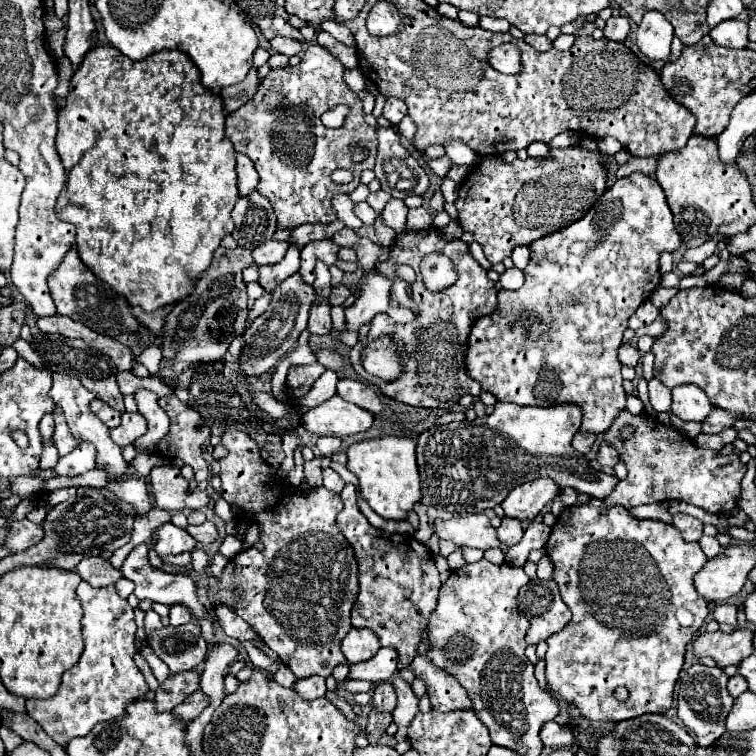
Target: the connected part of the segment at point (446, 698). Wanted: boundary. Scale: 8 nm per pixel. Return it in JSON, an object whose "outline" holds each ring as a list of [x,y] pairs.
{"outline":[[[425,629],[421,635],[421,643],[417,647],[417,657],[411,661],[411,669],[415,677],[427,683],[427,695],[431,699],[433,709],[459,711],[459,707],[471,707],[471,699],[467,691],[453,675],[433,665],[433,661],[427,657],[429,651],[431,651],[431,643],[427,639],[427,629]]]}

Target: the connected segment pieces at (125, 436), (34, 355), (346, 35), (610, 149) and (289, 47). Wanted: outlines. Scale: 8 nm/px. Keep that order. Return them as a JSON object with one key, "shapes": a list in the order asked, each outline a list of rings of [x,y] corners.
{"shapes":[[[[123,413],[121,415],[121,425],[111,429],[111,439],[123,449],[131,443],[135,443],[137,437],[147,433],[147,423],[141,413]]],[[[19,338],[17,341],[15,341],[15,343],[13,343],[12,346],[15,348],[20,357],[33,364],[37,368],[44,368],[41,355],[39,355],[39,352],[29,343]]],[[[323,21],[323,23],[321,23],[321,29],[323,29],[323,31],[327,31],[331,37],[335,37],[337,41],[341,41],[341,43],[345,43],[345,45],[355,47],[355,39],[351,39],[351,31],[347,31],[347,27],[345,27],[345,25],[335,23],[335,21]]],[[[610,136],[604,137],[603,139],[597,138],[596,142],[601,152],[604,154],[607,153],[609,156],[613,156],[622,149],[621,143]]],[[[279,37],[279,39],[273,39],[269,41],[271,49],[275,53],[285,53],[287,57],[293,57],[293,55],[299,55],[303,51],[303,43],[297,41],[297,39],[291,39],[291,37]]]]}

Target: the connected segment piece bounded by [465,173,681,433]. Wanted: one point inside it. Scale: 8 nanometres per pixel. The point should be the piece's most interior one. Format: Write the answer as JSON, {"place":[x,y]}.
{"place":[555,340]}

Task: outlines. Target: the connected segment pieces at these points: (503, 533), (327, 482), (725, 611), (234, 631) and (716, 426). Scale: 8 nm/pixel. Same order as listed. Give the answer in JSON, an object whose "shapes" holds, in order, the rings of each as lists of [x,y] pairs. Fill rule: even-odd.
{"shapes":[[[[503,517],[503,523],[501,523],[501,527],[497,529],[497,535],[499,535],[499,541],[501,541],[503,545],[511,547],[511,545],[515,545],[515,543],[521,541],[521,537],[523,537],[523,527],[521,527],[519,521]]],[[[323,469],[323,487],[335,493],[341,493],[341,489],[345,487],[345,481],[333,469]]],[[[723,603],[723,605],[717,605],[713,609],[713,619],[717,623],[727,623],[731,627],[737,627],[737,609],[729,603]]],[[[215,607],[215,615],[217,615],[217,619],[219,619],[227,637],[231,637],[235,641],[247,641],[247,643],[253,643],[257,639],[257,633],[251,629],[251,625],[247,625],[231,609]]],[[[715,407],[709,413],[709,417],[701,423],[701,433],[721,433],[723,429],[731,427],[733,421],[737,421],[737,419],[731,419],[731,415],[727,415],[727,411],[719,411]]]]}

